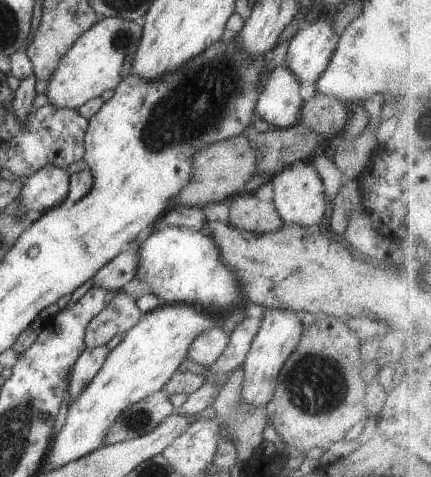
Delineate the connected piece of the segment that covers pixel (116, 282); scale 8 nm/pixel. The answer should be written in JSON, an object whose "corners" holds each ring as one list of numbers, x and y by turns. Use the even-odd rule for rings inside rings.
{"corners":[[132,241,125,251,118,253,92,277,93,287,102,287,106,291,122,290,124,285,135,279,138,273,140,263,138,249,140,245]]}

